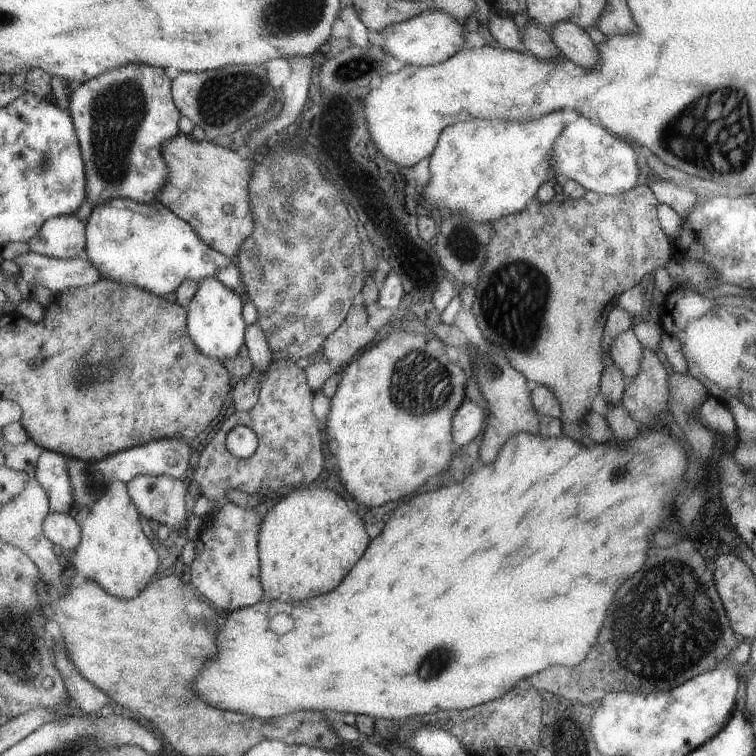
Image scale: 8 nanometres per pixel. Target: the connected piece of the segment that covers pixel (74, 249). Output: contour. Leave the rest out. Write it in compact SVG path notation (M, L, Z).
M76 213L60 215L48 220L29 241L29 250L41 255L61 259L73 259L87 246L87 220L80 220Z

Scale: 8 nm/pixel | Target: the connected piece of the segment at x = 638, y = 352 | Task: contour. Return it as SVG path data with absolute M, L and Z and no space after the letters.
M632 328L619 334L611 342L609 354L614 364L625 374L628 382L639 373L643 358L643 345Z

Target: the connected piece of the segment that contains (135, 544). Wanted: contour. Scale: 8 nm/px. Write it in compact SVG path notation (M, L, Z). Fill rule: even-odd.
M112 479L106 487L105 495L81 508L75 516L82 527L82 538L67 570L97 582L108 594L133 599L147 588L156 574L158 554L142 530L139 510L128 494L127 483Z

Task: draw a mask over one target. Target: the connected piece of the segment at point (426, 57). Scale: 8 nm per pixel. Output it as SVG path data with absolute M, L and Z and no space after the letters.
M430 9L426 13L420 13L410 20L401 22L399 25L390 25L380 31L386 36L384 45L381 47L389 55L397 58L405 65L435 65L447 61L448 58L464 48L462 44L467 38L464 26L464 23L461 23L459 19L456 19L449 12Z

